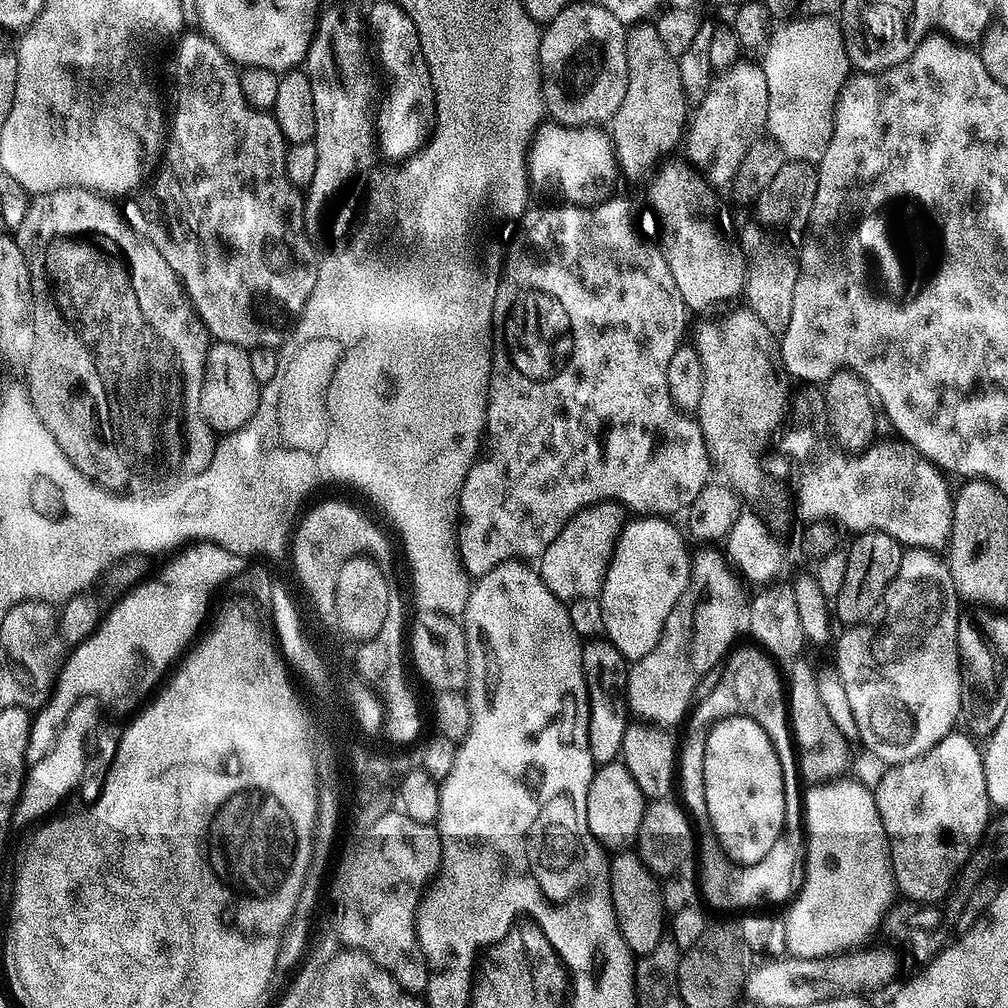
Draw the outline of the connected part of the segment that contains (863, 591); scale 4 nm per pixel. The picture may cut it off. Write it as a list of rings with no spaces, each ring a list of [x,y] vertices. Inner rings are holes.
[[[884,533],[865,535],[863,538],[856,538],[852,548],[847,549],[846,575],[842,582],[842,590],[838,590],[834,601],[834,616],[839,619],[844,626],[860,626],[872,611],[881,607],[886,590],[890,582],[898,574],[902,566],[902,558],[905,549],[901,547],[894,538],[888,537]]]

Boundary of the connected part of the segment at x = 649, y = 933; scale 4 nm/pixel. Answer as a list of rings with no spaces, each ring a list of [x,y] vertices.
[[[632,850],[617,851],[611,857],[608,873],[612,909],[620,927],[620,937],[624,939],[629,952],[640,958],[648,956],[666,936],[666,913],[660,897],[661,885],[652,871],[641,862],[639,855]]]

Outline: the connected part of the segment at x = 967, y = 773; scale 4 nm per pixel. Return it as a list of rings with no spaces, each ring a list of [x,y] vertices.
[[[953,730],[926,754],[883,770],[874,795],[888,836],[895,887],[917,905],[935,905],[953,891],[960,867],[988,829],[990,805],[981,745],[967,731]]]

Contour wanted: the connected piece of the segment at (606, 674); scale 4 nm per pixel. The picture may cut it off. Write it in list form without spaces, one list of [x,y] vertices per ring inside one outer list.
[[[597,638],[584,644],[582,670],[588,691],[588,749],[593,765],[617,763],[624,731],[630,727],[626,717],[629,661],[607,639]]]

